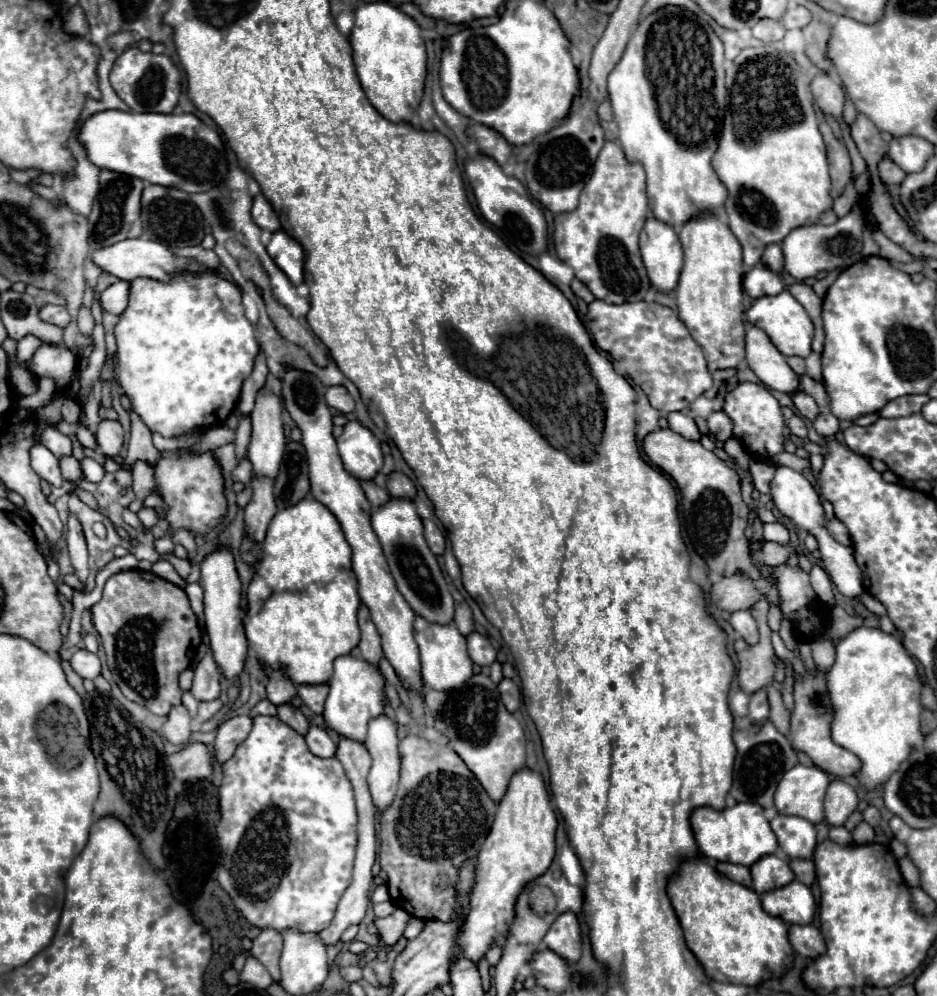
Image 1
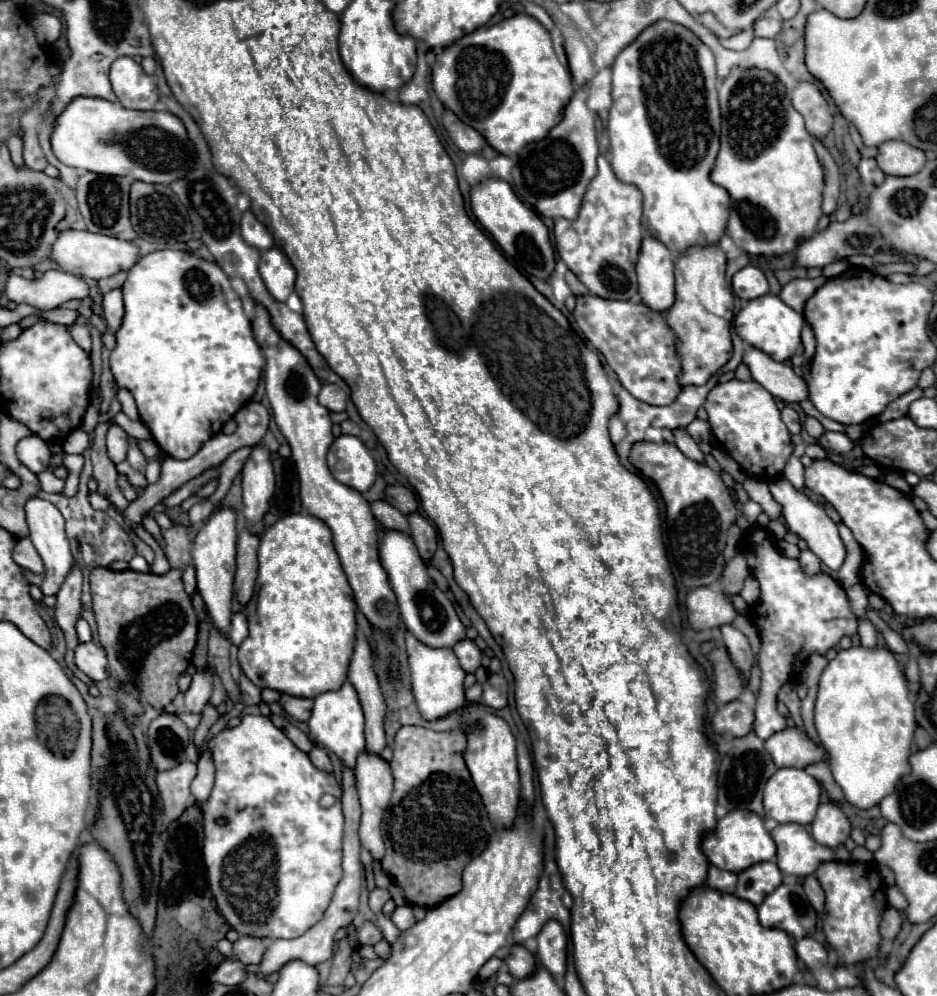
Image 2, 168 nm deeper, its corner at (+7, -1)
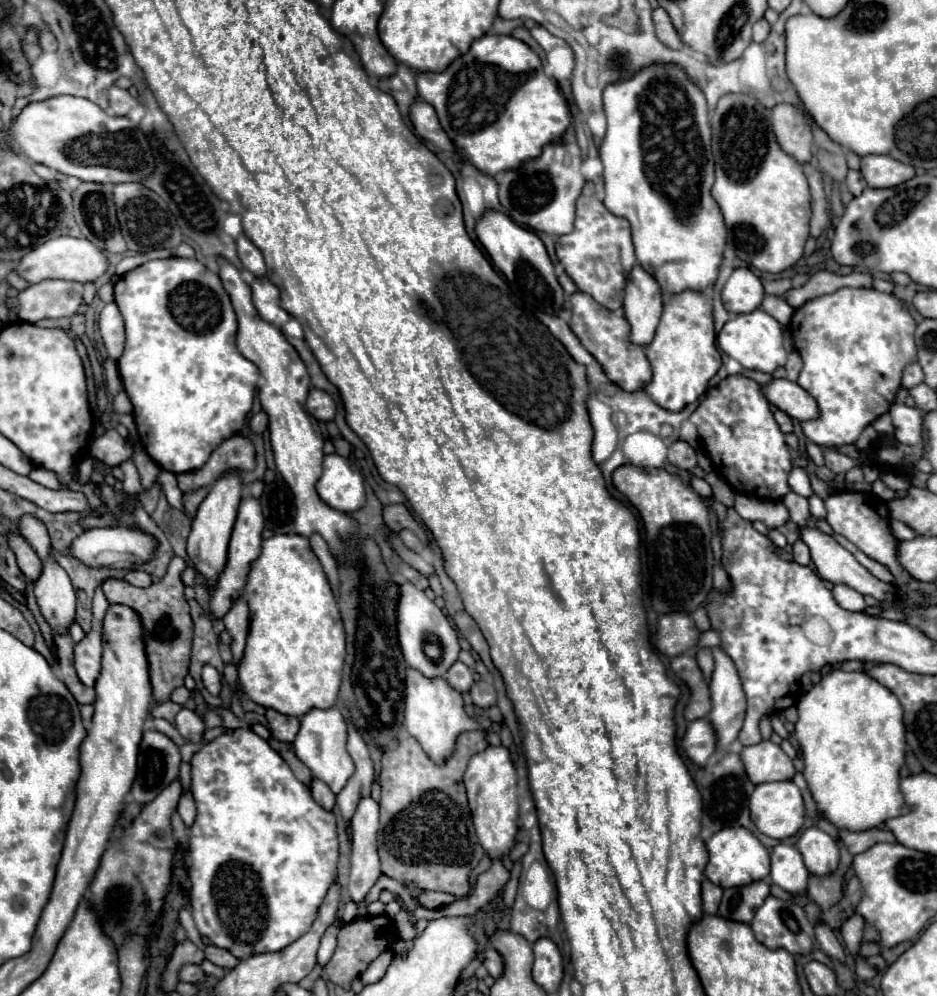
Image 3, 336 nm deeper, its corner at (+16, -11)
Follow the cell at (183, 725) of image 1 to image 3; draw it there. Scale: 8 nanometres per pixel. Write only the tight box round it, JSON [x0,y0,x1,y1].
[132,731,180,805]

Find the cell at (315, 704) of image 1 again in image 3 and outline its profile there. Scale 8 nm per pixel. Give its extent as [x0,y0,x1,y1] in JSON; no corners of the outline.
[266,709,300,743]

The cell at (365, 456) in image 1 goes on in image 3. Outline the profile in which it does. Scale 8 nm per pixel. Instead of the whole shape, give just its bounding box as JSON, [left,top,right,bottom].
[316,453,366,513]

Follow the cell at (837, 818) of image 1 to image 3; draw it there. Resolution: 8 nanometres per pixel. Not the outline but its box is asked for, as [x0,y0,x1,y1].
[798,827,840,875]

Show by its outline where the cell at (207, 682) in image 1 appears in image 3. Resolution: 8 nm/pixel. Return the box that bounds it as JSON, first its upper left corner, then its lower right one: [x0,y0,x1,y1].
[176,707,204,741]

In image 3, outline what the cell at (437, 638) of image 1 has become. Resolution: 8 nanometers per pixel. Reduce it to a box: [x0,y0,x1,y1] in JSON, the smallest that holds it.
[404,667,478,763]

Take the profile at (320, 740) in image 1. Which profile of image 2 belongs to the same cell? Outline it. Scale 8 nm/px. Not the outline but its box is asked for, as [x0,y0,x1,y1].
[309,747,333,773]

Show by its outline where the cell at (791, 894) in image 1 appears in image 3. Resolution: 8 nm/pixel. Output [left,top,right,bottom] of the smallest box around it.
[750,897,814,955]

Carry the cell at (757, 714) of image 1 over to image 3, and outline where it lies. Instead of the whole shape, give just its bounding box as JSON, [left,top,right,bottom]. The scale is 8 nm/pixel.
[682,719,718,765]

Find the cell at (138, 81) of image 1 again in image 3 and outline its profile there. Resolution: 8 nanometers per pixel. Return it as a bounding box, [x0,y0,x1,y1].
[110,85,138,115]

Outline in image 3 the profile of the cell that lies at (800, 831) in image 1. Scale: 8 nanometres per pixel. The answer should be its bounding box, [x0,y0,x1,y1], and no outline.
[770,843,808,893]

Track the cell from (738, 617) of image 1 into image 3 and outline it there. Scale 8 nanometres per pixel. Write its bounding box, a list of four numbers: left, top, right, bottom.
[708,647,746,749]

